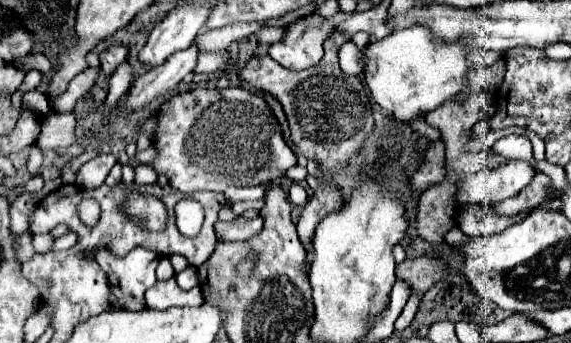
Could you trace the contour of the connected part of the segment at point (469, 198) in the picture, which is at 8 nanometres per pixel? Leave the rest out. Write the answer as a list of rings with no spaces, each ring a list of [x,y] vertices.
[[[511,160],[495,170],[469,174],[459,186],[461,204],[489,204],[501,202],[519,194],[535,176],[535,168],[523,160]]]

